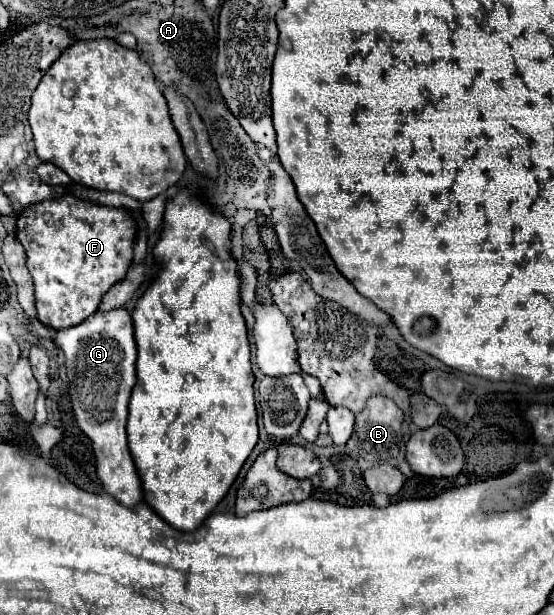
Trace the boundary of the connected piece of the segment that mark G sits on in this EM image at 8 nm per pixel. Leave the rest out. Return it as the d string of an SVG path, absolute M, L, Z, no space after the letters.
M118 307L108 313L96 311L80 325L54 331L52 341L64 351L72 411L78 427L92 441L92 453L96 457L96 475L104 491L126 507L140 503L142 483L126 441L128 399L132 387L136 385L138 353L130 311L126 307Z

